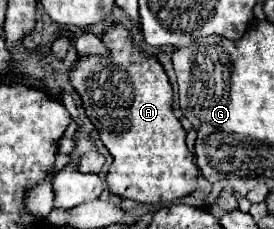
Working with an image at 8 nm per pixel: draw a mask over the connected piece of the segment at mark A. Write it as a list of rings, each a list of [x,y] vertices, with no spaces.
[[[122,24],[106,30],[102,42],[110,48],[110,56],[80,58],[70,72],[70,82],[114,158],[106,176],[110,192],[142,204],[166,204],[192,194],[200,170],[186,148],[186,130],[172,112],[172,86],[162,64],[138,52]]]

